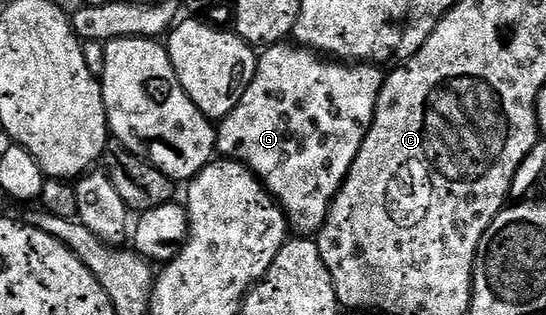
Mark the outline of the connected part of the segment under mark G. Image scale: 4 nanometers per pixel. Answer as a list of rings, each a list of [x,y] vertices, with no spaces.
[[[291,41],[282,43],[272,43],[258,56],[255,72],[253,73],[253,81],[249,81],[249,89],[245,89],[245,97],[241,97],[241,101],[233,109],[233,113],[229,113],[224,119],[218,120],[217,130],[215,133],[215,149],[216,152],[224,159],[231,159],[234,163],[246,163],[249,170],[259,178],[259,182],[266,187],[272,199],[282,207],[283,212],[287,215],[287,222],[292,228],[295,227],[300,236],[311,237],[323,228],[323,222],[327,219],[327,214],[331,208],[335,195],[343,187],[345,177],[349,173],[349,169],[353,165],[353,161],[357,157],[357,153],[361,149],[361,145],[365,141],[367,131],[371,127],[371,122],[375,116],[377,109],[377,101],[379,94],[383,88],[385,78],[384,72],[375,65],[348,65],[343,61],[332,61],[330,58],[324,57],[309,47],[300,47]]]

